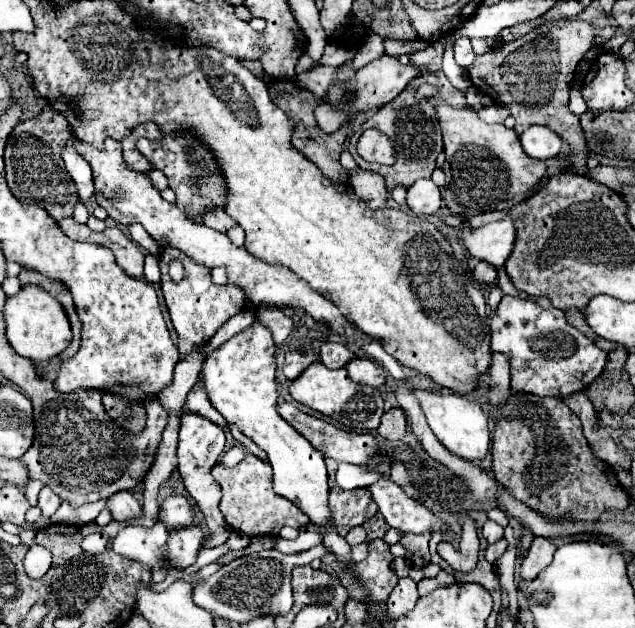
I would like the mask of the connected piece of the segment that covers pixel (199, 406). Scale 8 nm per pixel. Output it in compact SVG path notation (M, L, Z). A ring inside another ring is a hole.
M197 382L195 388L189 392L187 402L185 402L183 408L181 408L181 416L183 416L185 412L187 412L187 414L197 414L207 418L207 420L219 424L221 428L227 426L227 422L223 420L223 416L221 416L219 412L215 412L215 408L211 408L211 402L207 400L207 394L203 392L203 388L199 388L199 382Z

